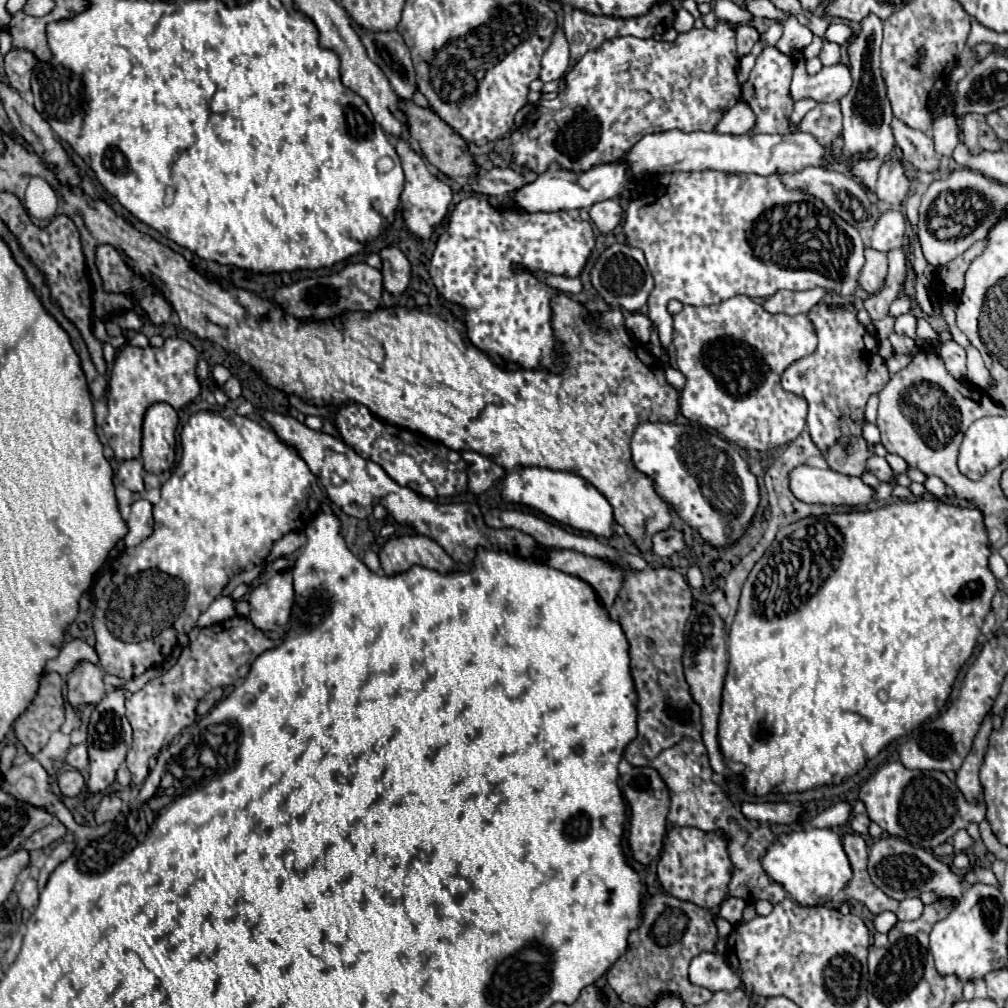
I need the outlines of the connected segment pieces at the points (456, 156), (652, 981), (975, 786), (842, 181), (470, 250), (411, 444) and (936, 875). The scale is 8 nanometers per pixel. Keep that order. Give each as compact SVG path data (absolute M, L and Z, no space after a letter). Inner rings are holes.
M398 99L398 107L406 115L410 139L414 143L418 143L422 157L430 165L434 165L438 171L442 171L442 173L446 173L450 177L458 177L458 175L468 177L468 175L472 175L476 171L476 165L472 163L472 157L470 157L470 151L468 151L468 143L460 135L456 135L434 111L422 109L422 107L414 105L410 99Z
M654 895L644 903L642 925L632 933L628 951L608 969L606 981L620 997L620 1001L648 1007L662 993L674 993L682 997L684 1005L702 1005L712 993L704 987L696 987L688 981L688 965L692 957L702 951L714 951L718 943L718 931L714 917L708 909L682 903L672 895ZM698 919L698 921L692 921Z
M988 715L974 739L974 745L972 745L972 751L968 753L968 757L964 759L960 771L956 773L956 785L958 789L964 793L964 797L968 801L972 801L976 795L982 793L982 783L980 783L980 765L984 763L984 753L986 753L986 747L988 747L988 737L990 737L990 731L992 731L992 715Z
M806 167L804 171L796 171L792 175L780 175L780 173L776 173L776 175L784 183L784 187L798 189L798 191L804 191L804 193L820 199L826 207L830 207L834 213L838 213L844 221L848 221L856 229L872 227L878 213L880 213L878 207L870 203L868 193L852 177L848 177L840 171L834 171L828 167ZM838 191L846 191L846 193L854 195L862 203L862 207L866 209L868 219L856 221L850 211L844 211L842 205L838 203Z
M468 197L460 201L448 221L448 229L440 235L436 251L430 265L430 277L436 289L452 303L458 303L466 309L466 327L468 339L484 351L500 369L538 369L548 367L560 371L554 365L554 337L550 327L550 297L556 295L556 289L534 279L530 273L514 273L512 265L522 263L528 269L542 269L554 275L574 277L580 273L594 249L592 225L586 221L572 219L566 211L556 213L520 213L512 209L496 209L482 197Z
M348 403L344 407L338 407L334 423L344 443L348 443L358 455L372 459L388 473L390 479L394 479L402 487L410 487L422 497L450 497L462 493L468 487L466 463L462 461L458 451L452 451L438 441L430 441L420 433L384 423L376 419L364 405L358 407L356 403Z
M880 837L878 841L874 841L874 845L870 847L868 873L872 883L896 901L902 901L906 897L920 897L920 893L924 891L936 891L938 897L948 897L958 901L964 891L960 877L952 873L948 865L944 865L930 851L912 847L908 841L898 837Z

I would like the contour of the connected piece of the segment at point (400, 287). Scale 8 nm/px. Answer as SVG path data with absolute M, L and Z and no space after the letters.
M384 247L380 251L380 259L382 259L384 289L390 291L392 295L404 293L410 279L410 263L404 257L404 253L396 247Z

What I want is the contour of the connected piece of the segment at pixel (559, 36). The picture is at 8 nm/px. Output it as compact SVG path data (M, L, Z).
M558 27L554 31L552 43L548 45L548 49L542 55L542 69L540 69L540 79L542 81L554 81L560 79L570 65L570 49L568 49L568 41L564 37L564 31Z

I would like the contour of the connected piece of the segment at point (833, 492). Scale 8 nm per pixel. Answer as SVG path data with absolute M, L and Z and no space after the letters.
M802 465L792 471L790 489L804 503L826 503L836 507L862 507L874 499L874 489L866 485L860 477L848 477L832 469L816 469L810 465Z

